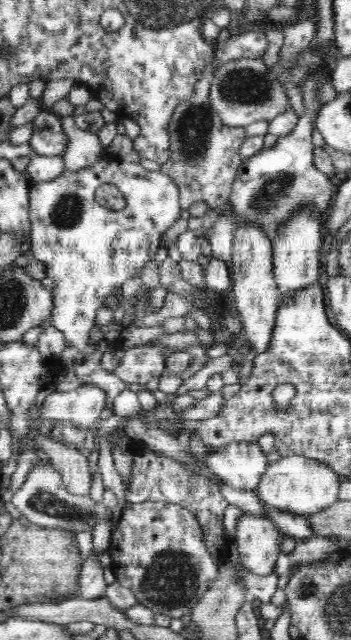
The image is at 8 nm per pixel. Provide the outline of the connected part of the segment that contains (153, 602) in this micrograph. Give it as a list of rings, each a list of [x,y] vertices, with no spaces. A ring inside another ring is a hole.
[[[143,501],[122,512],[122,518],[113,525],[110,547],[107,549],[112,558],[111,569],[116,582],[131,589],[137,604],[151,609],[155,614],[180,618],[191,615],[194,606],[201,600],[201,596],[217,580],[219,574],[216,561],[203,538],[203,529],[197,517],[187,507],[165,503],[163,501]]]

